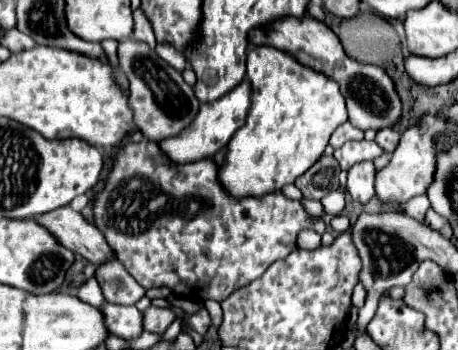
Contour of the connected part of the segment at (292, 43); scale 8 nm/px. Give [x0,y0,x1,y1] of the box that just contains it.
[250,16,402,130]

